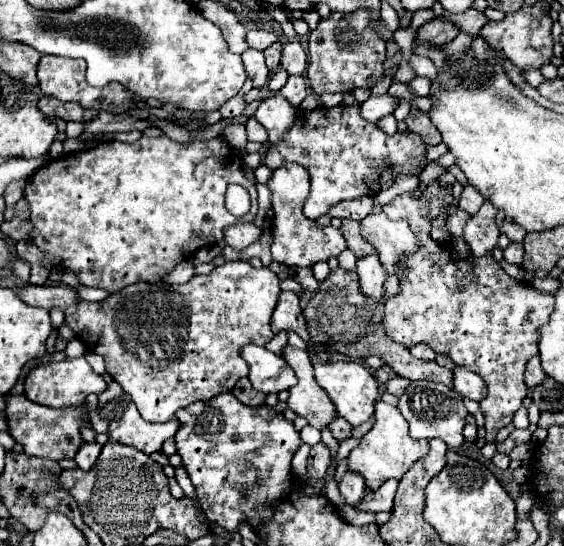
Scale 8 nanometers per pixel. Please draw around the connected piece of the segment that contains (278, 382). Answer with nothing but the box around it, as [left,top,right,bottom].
[241,344,297,394]

